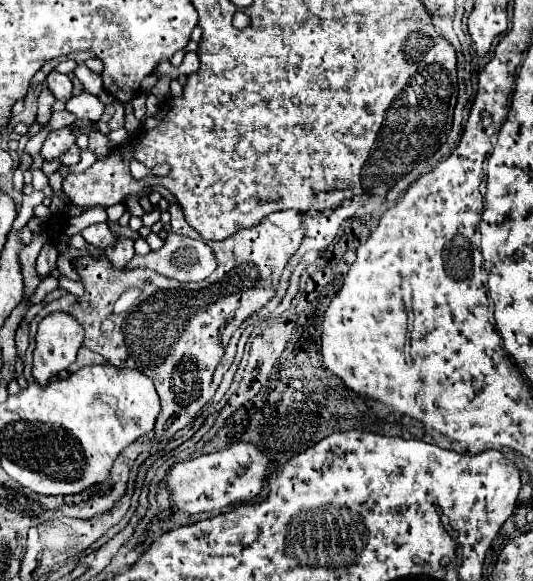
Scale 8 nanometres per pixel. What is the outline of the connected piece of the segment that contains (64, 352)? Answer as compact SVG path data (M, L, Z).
M52 313L40 321L32 365L32 377L40 387L74 363L82 337L82 327L70 315Z

